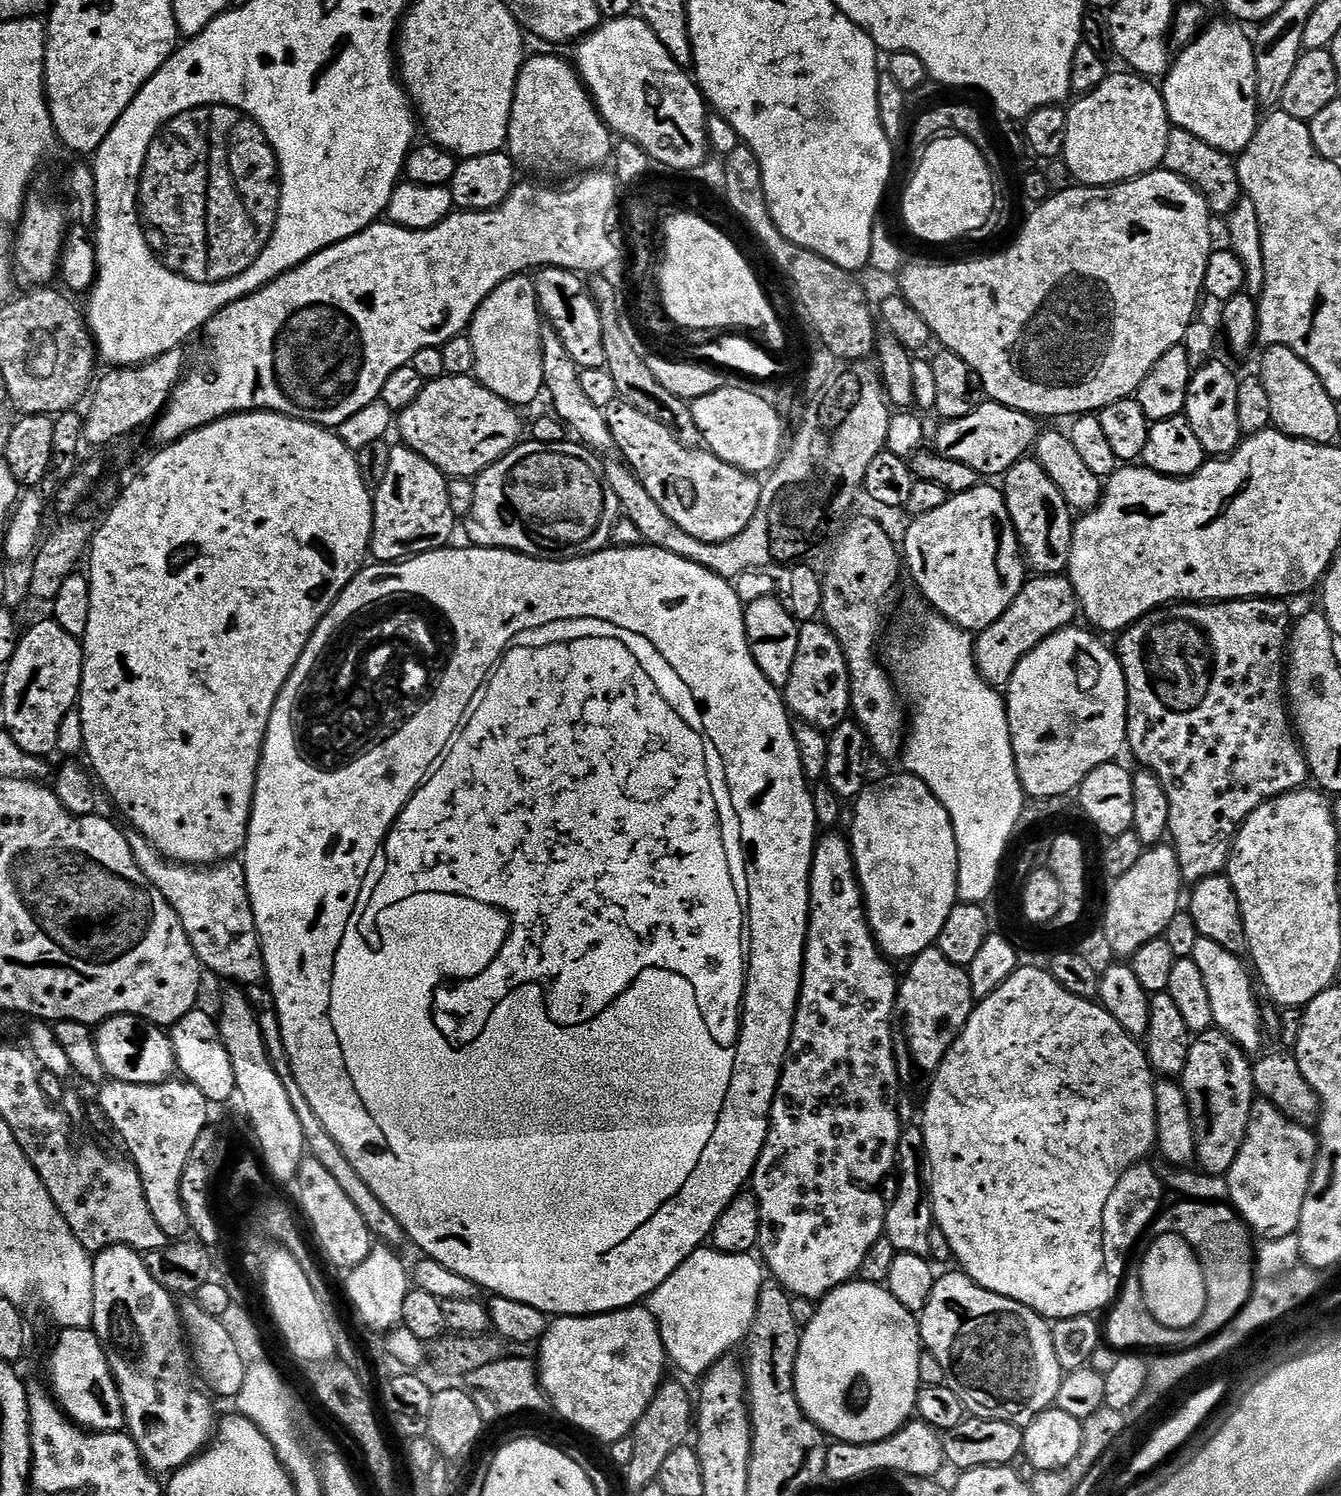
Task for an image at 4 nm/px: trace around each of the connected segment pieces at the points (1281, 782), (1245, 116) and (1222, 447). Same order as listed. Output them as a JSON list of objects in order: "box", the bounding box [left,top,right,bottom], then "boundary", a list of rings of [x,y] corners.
[{"box":[1114,598,1309,886],"boundary":[[[1257,598],[1255,600],[1225,600],[1223,602],[1181,602],[1157,608],[1148,616],[1143,616],[1119,633],[1120,645],[1114,651],[1120,658],[1120,665],[1126,678],[1128,691],[1128,743],[1127,751],[1132,751],[1141,769],[1153,772],[1166,790],[1166,802],[1170,802],[1170,822],[1168,836],[1176,851],[1180,878],[1185,885],[1195,886],[1211,876],[1219,876],[1228,867],[1228,855],[1232,852],[1232,841],[1244,819],[1258,806],[1276,796],[1294,792],[1309,783],[1308,760],[1294,731],[1289,709],[1286,707],[1286,645],[1290,640],[1290,619],[1288,608],[1280,598]]]},{"box":[1162,23,1258,154],"boundary":[[[1209,23],[1196,39],[1180,52],[1181,56],[1171,61],[1162,80],[1162,91],[1168,119],[1175,127],[1194,134],[1194,138],[1202,138],[1202,142],[1218,150],[1239,154],[1246,146],[1250,146],[1258,123],[1256,50],[1250,36],[1243,32],[1245,29],[1239,23],[1227,23]]]},{"box":[1183,362,1241,458],"boundary":[[[1208,362],[1197,367],[1188,387],[1188,397],[1183,415],[1188,417],[1198,442],[1202,442],[1209,457],[1219,458],[1230,455],[1241,442],[1238,426],[1238,386],[1240,380],[1224,364]]]}]

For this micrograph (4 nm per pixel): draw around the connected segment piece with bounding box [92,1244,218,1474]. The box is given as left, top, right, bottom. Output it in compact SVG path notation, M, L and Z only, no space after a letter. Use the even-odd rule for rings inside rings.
M121 1244L95 1253L92 1273L92 1328L108 1355L108 1365L120 1391L127 1435L138 1446L141 1458L153 1473L177 1472L208 1447L218 1427L218 1415L211 1402L196 1392L197 1377L190 1363L190 1348L177 1301L151 1276L145 1257Z

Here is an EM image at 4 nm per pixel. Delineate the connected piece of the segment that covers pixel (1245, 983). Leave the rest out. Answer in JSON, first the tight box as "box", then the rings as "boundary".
{"box":[1191,935,1266,1053],"boundary":[[[1202,935],[1197,938],[1191,960],[1194,966],[1198,966],[1204,979],[1210,998],[1210,1010],[1214,1013],[1213,1025],[1219,1031],[1225,1032],[1243,1052],[1259,1053],[1259,1048],[1264,1044],[1266,1029],[1262,1019],[1262,1004],[1256,1001],[1256,992],[1252,989],[1254,976],[1249,965],[1244,965],[1245,961],[1230,950],[1218,946],[1218,942],[1210,942],[1210,938]]]}

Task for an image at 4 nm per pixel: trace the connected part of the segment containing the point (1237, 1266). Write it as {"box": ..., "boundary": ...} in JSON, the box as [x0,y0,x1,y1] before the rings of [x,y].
{"box":[1150,1199,1257,1348],"boundary":[[[1181,1199],[1173,1208],[1165,1207],[1152,1221],[1150,1232],[1153,1237],[1181,1236],[1191,1248],[1196,1249],[1196,1257],[1208,1282],[1206,1310],[1194,1326],[1181,1333],[1181,1341],[1193,1348],[1216,1332],[1220,1332],[1246,1306],[1252,1293],[1252,1285],[1257,1279],[1257,1261],[1254,1259],[1253,1233],[1244,1219],[1236,1213],[1231,1203],[1208,1203],[1206,1201]]]}

